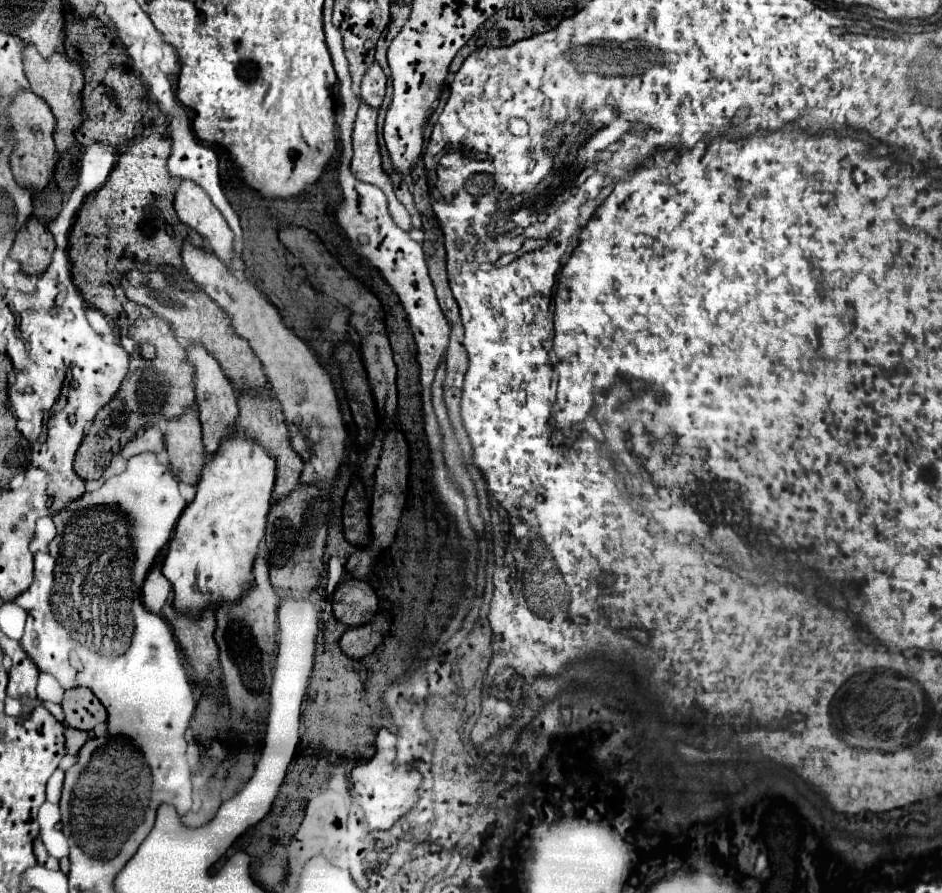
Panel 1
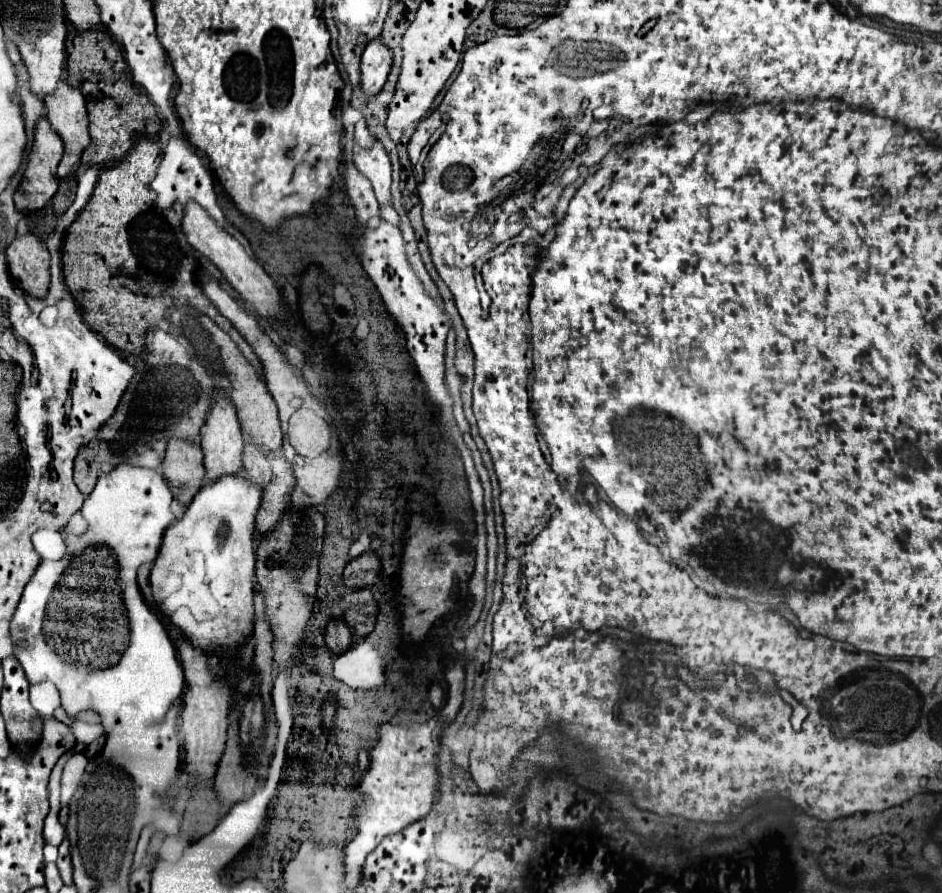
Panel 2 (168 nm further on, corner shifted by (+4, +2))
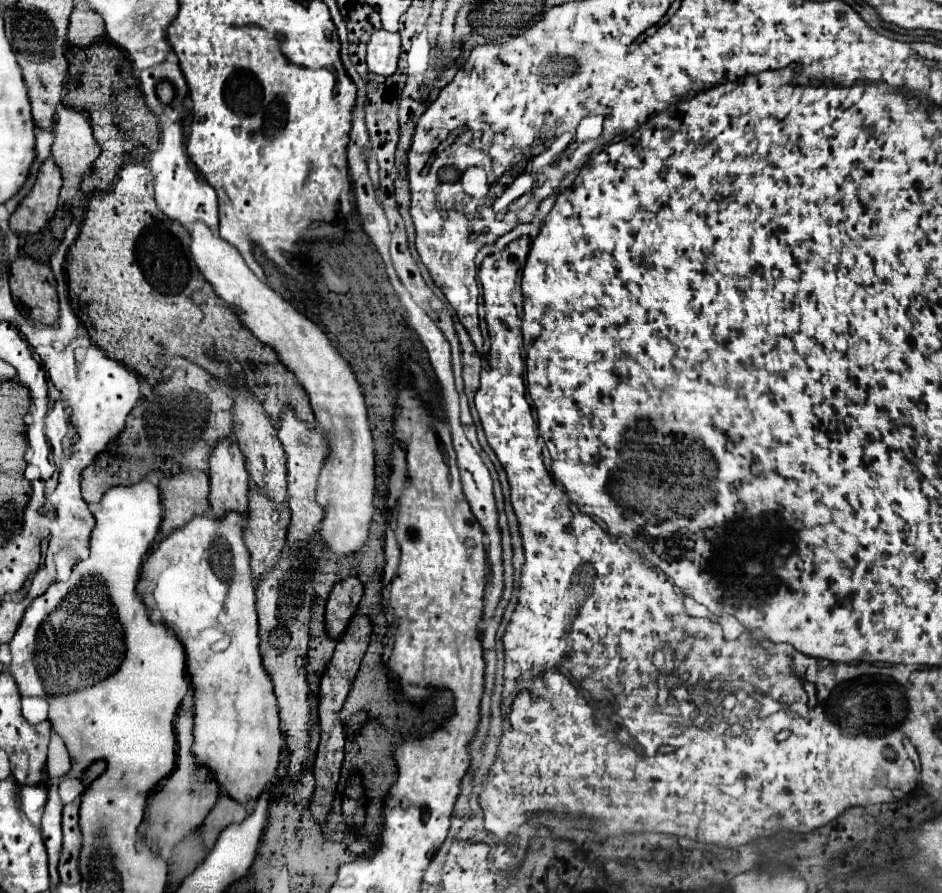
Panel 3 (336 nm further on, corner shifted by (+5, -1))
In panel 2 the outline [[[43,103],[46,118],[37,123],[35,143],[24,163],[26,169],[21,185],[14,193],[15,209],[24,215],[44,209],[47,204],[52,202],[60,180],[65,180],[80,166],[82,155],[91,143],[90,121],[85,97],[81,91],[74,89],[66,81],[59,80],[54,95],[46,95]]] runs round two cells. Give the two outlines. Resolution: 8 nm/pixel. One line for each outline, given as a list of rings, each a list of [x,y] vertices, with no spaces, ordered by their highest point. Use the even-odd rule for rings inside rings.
[[[59,80],[54,95],[46,95],[43,99],[46,110],[46,118],[51,127],[61,141],[63,141],[63,155],[61,162],[58,163],[57,176],[58,180],[65,180],[67,176],[74,173],[76,168],[80,166],[80,160],[86,147],[91,143],[89,133],[89,119],[86,109],[85,97],[81,91],[71,87],[66,81]]]
[[[47,118],[41,119],[37,123],[34,137],[35,143],[28,154],[28,159],[24,163],[26,169],[21,185],[14,193],[15,209],[24,215],[44,209],[47,204],[50,204],[60,184],[57,170],[58,163],[61,162],[63,155],[63,141],[53,131]]]

